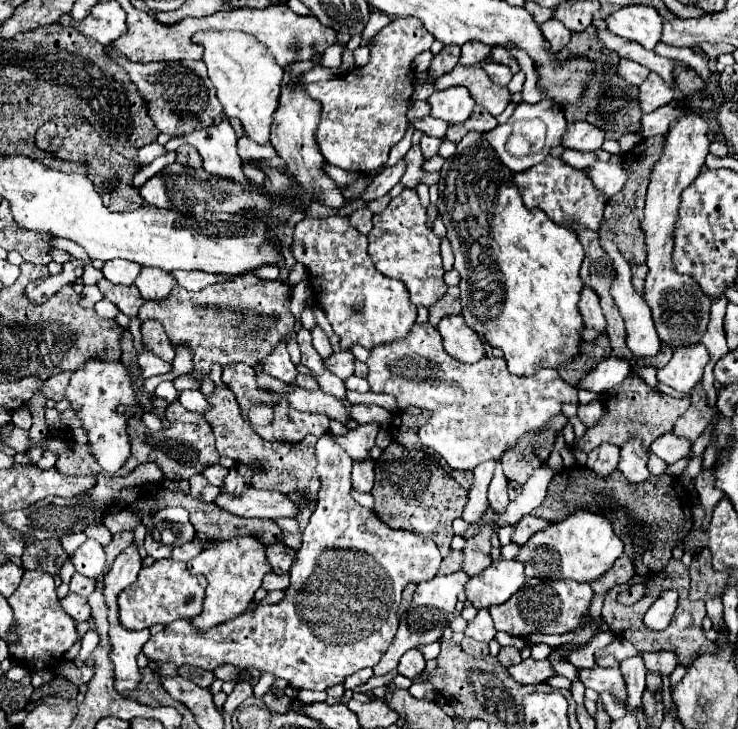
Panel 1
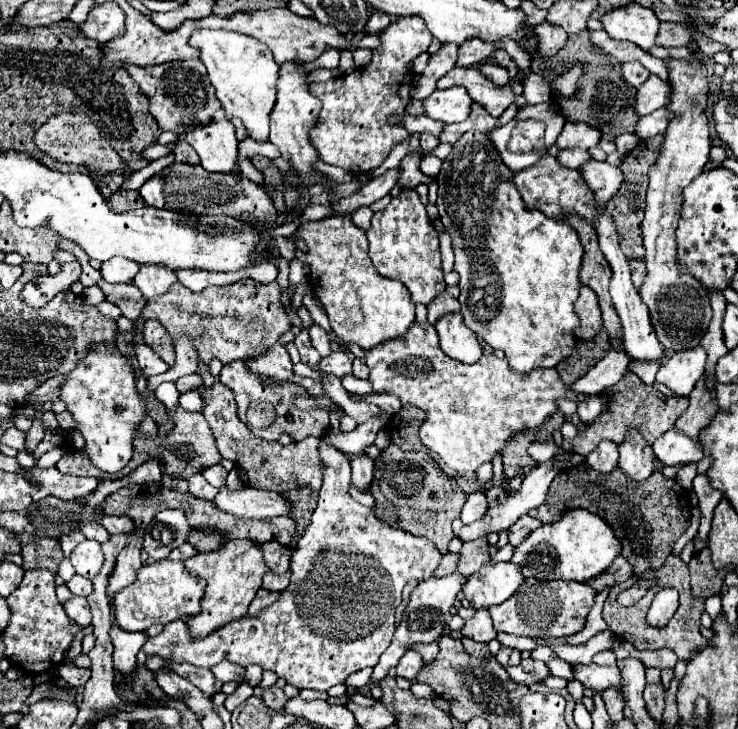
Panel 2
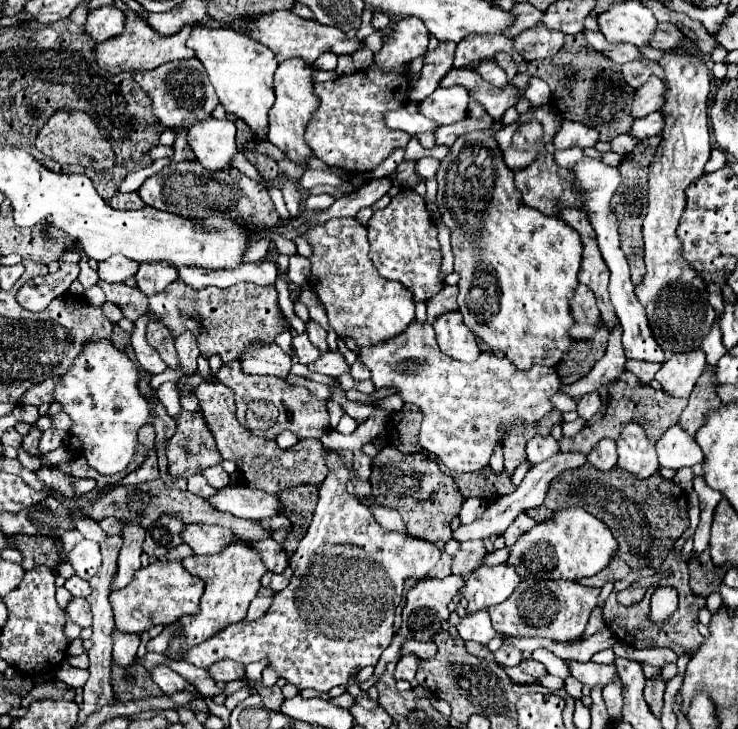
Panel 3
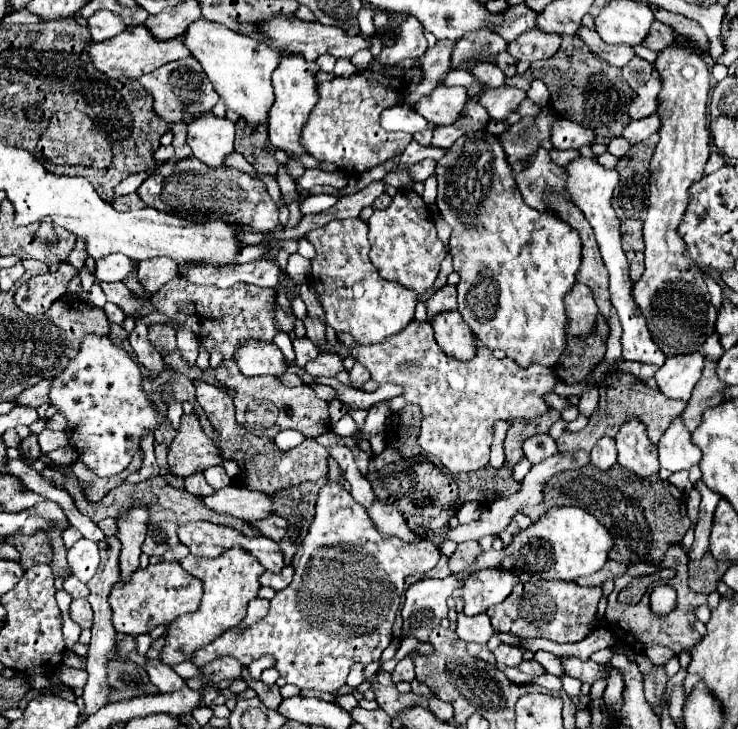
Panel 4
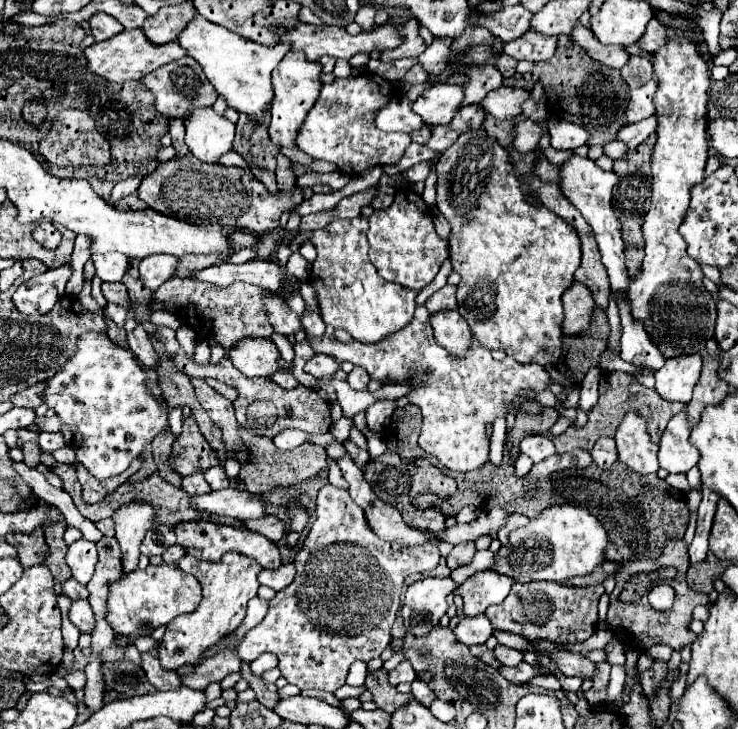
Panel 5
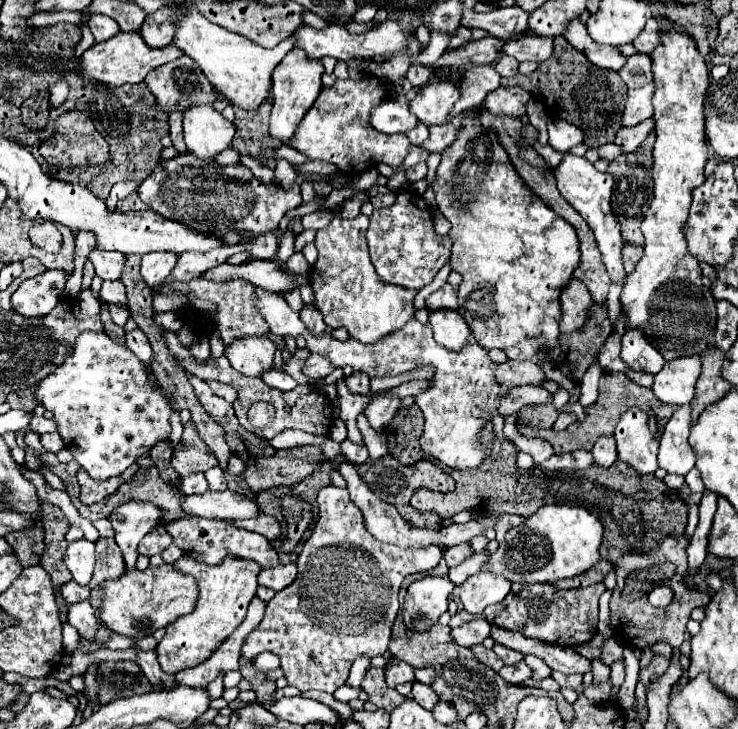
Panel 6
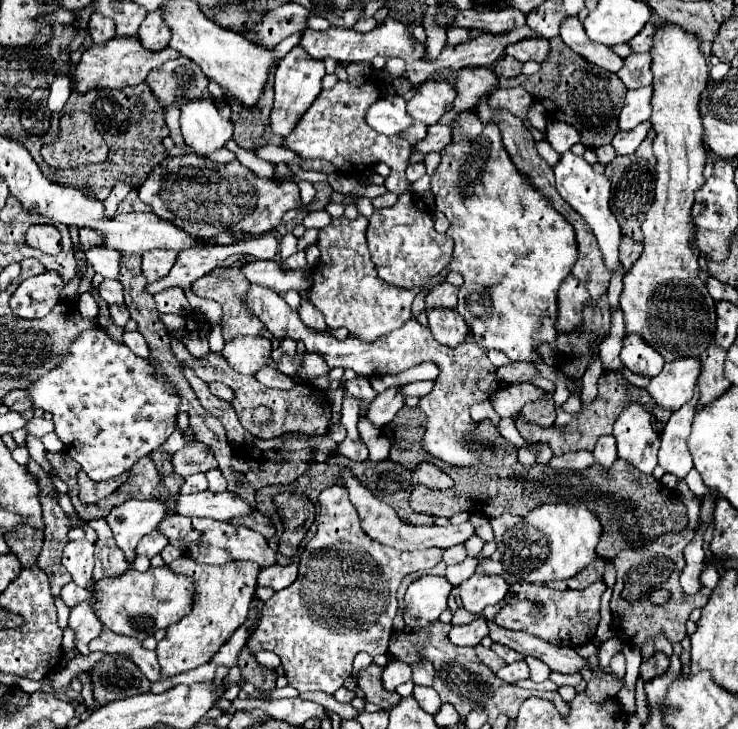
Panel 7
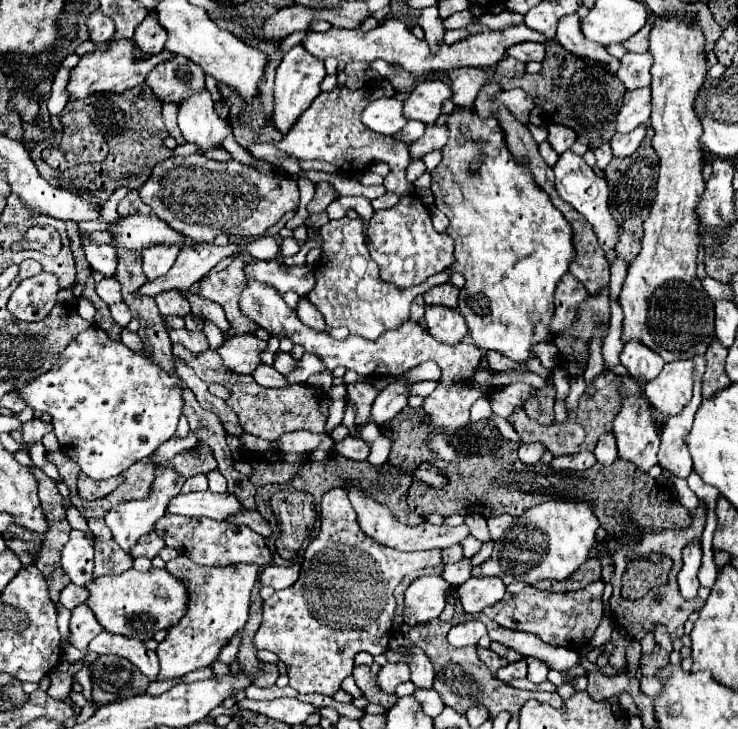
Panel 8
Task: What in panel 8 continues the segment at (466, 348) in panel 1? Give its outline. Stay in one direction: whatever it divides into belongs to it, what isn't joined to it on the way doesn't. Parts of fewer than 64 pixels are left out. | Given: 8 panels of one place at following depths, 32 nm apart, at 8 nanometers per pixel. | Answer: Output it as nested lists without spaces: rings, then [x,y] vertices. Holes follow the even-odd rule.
[[[426,306],[424,320],[430,334],[444,344],[458,344],[468,334],[464,318],[458,314],[458,310],[452,310],[452,308]]]

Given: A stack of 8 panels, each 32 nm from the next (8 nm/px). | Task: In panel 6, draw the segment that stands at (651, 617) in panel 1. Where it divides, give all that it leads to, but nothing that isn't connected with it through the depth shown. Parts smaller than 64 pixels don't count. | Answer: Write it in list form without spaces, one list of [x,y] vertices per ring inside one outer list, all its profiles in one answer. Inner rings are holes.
[[[658,586],[658,588],[654,588],[650,594],[648,594],[648,598],[650,598],[650,604],[652,606],[666,606],[666,604],[670,604],[670,600],[672,600],[672,590],[670,588],[666,588],[666,586]]]

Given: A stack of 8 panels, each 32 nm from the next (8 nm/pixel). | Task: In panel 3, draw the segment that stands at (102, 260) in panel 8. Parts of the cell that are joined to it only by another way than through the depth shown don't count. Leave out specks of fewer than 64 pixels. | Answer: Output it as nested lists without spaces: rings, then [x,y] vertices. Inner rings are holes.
[[[120,254],[110,256],[104,262],[98,262],[98,276],[104,282],[124,282],[138,272],[138,262],[130,262],[130,258],[122,258]]]

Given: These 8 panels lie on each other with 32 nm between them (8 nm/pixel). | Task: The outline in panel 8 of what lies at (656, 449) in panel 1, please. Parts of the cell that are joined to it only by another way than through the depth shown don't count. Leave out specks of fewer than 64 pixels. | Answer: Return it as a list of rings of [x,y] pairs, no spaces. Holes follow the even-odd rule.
[[[694,356],[694,396],[682,414],[670,418],[662,430],[662,444],[658,450],[658,464],[678,478],[688,478],[692,472],[690,452],[686,448],[684,436],[690,432],[696,410],[702,404],[702,374],[706,370],[706,358]]]

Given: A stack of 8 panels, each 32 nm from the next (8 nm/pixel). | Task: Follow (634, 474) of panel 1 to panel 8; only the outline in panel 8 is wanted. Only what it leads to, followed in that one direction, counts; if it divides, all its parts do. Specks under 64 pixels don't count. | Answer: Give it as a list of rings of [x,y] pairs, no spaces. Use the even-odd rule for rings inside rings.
[[[622,376],[620,382],[620,398],[622,398],[622,408],[614,418],[614,436],[618,440],[618,456],[634,462],[636,467],[643,472],[649,471],[658,464],[657,453],[660,446],[660,438],[656,432],[656,426],[652,422],[652,412],[650,404],[644,400],[642,388],[628,376]]]

